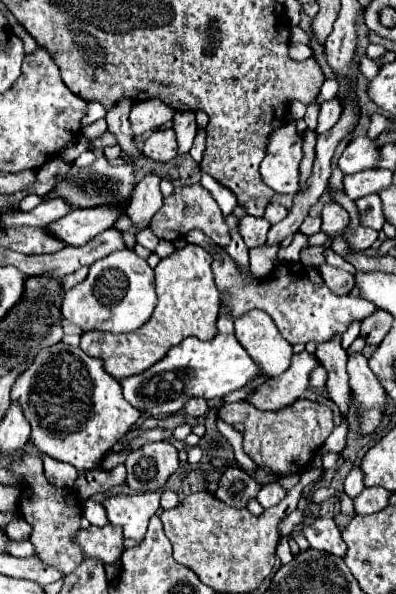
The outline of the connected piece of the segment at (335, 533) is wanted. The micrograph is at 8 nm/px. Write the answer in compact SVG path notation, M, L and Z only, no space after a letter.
M335 519L315 521L315 525L305 529L305 537L309 539L313 549L327 551L327 553L333 553L333 555L339 555L339 557L343 557L345 551L347 551L347 543L343 543L341 529L339 529Z

